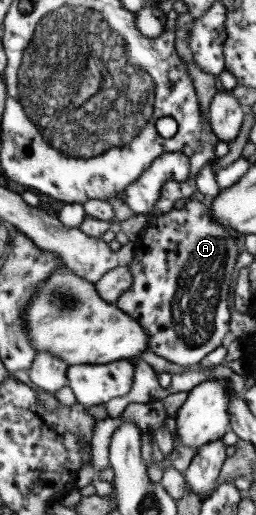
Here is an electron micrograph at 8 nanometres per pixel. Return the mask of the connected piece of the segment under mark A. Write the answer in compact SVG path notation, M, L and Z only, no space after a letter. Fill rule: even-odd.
M190 199L184 208L151 219L146 233L134 249L138 256L128 265L133 275L132 285L114 304L144 327L148 332L149 349L156 355L182 367L198 365L208 353L228 340L231 311L226 299L236 277L236 235L213 219L208 201Z

